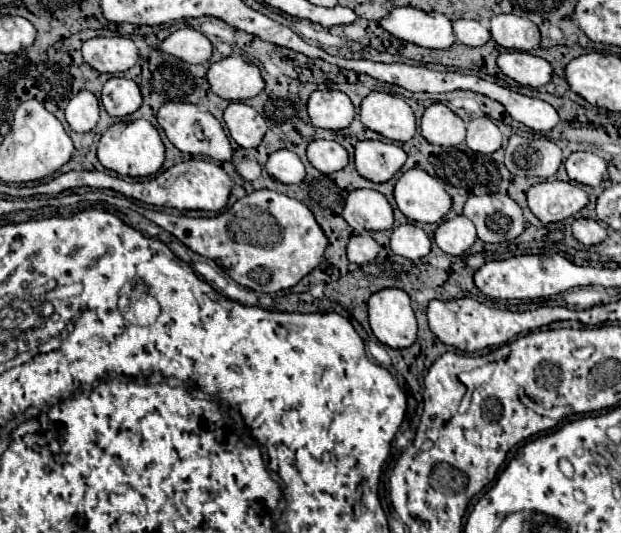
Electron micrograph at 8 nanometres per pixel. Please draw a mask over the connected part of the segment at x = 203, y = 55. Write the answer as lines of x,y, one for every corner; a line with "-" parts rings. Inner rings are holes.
185,27
185,29
177,29
169,37
165,37
157,45
157,49
161,49
163,53
169,53
169,55
181,59
181,61
205,63
211,57
213,45
199,31

